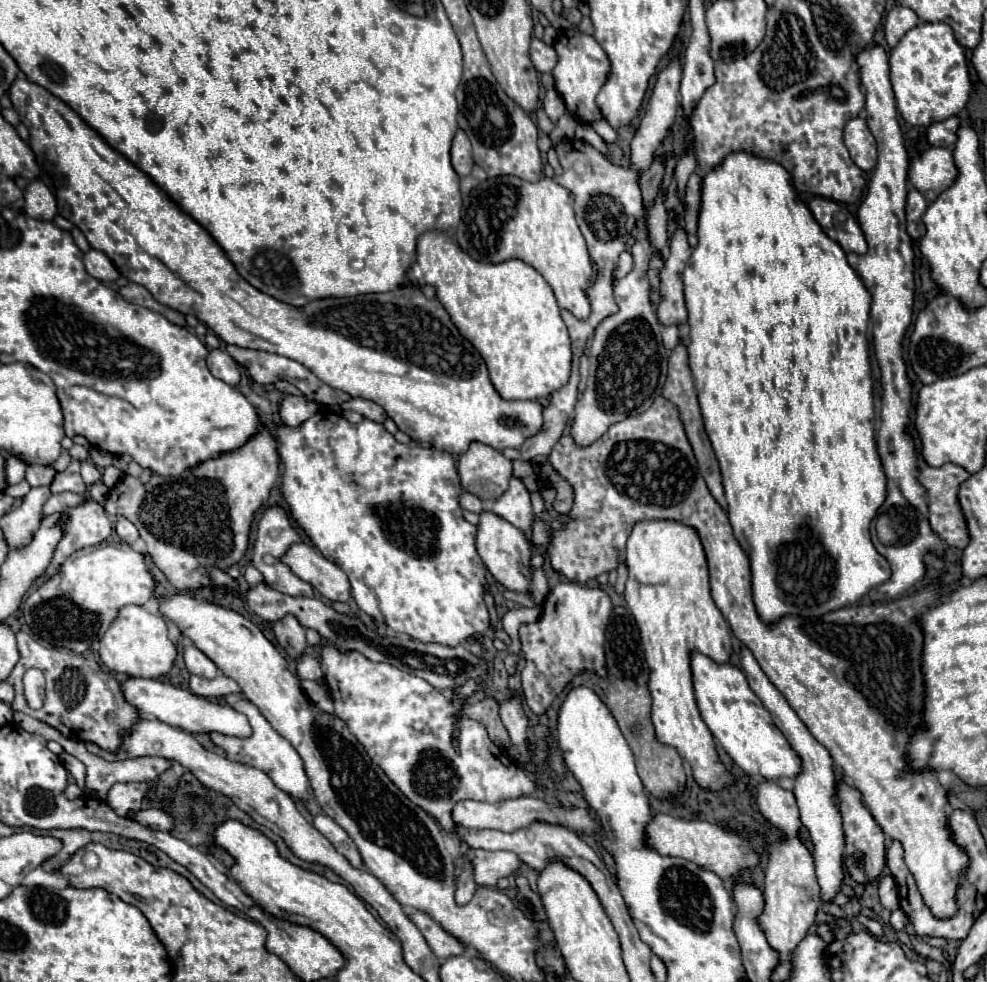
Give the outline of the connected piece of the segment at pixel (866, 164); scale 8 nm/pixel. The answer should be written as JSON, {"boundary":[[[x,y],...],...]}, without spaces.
{"boundary":[[[851,118],[845,126],[845,146],[851,154],[851,160],[863,170],[871,172],[877,164],[877,146],[875,138],[869,132],[863,118]]]}

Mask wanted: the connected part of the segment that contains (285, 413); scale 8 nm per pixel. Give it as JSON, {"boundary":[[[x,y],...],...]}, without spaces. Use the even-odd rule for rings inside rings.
{"boundary":[[[285,396],[281,406],[279,406],[279,416],[281,416],[285,426],[297,428],[305,420],[309,420],[317,410],[319,410],[317,402],[305,400],[301,396]]]}

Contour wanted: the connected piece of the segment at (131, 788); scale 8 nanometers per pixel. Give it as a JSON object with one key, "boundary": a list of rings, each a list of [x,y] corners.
{"boundary":[[[129,782],[129,784],[113,784],[107,792],[107,804],[113,808],[117,816],[127,816],[127,810],[141,810],[143,798],[149,794],[147,782]]]}

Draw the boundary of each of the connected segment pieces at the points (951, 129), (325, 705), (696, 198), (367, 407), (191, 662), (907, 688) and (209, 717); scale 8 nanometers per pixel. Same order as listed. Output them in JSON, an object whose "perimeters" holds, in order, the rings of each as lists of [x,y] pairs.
{"perimeters":[[[[951,116],[943,122],[935,122],[927,128],[925,132],[925,140],[931,146],[939,146],[939,148],[953,148],[957,142],[957,128],[959,128],[959,118]]],[[[303,680],[303,682],[301,682],[301,688],[303,688],[303,692],[307,694],[307,698],[309,698],[321,712],[327,712],[327,714],[333,712],[333,700],[331,700],[327,688],[323,686],[323,682]]],[[[693,174],[687,182],[687,194],[685,194],[685,232],[695,234],[697,232],[697,218],[699,218],[699,208],[701,208],[701,176]]],[[[351,398],[349,402],[344,402],[341,405],[341,409],[355,410],[359,414],[363,414],[365,418],[373,420],[373,422],[383,422],[385,420],[385,412],[379,404],[375,402],[369,402],[369,400],[363,400],[363,398]]],[[[187,646],[183,650],[183,660],[185,660],[185,668],[189,670],[189,674],[197,674],[203,678],[215,678],[217,676],[217,666],[195,646]]],[[[657,396],[651,404],[649,410],[645,410],[643,414],[639,416],[629,416],[625,418],[623,422],[617,422],[613,424],[607,434],[603,434],[597,442],[593,442],[591,446],[587,448],[579,448],[573,438],[569,436],[569,430],[565,430],[565,434],[561,436],[561,440],[555,444],[553,452],[549,454],[551,458],[551,464],[553,468],[565,476],[569,480],[569,484],[573,486],[575,490],[575,502],[573,502],[573,508],[569,512],[569,518],[571,522],[565,524],[563,530],[555,530],[553,532],[553,538],[551,538],[551,544],[547,546],[547,552],[549,552],[549,558],[551,558],[551,566],[553,570],[561,572],[565,578],[569,580],[577,580],[581,584],[589,582],[589,580],[595,580],[599,574],[603,572],[609,572],[613,568],[617,568],[617,562],[621,558],[625,558],[625,542],[631,534],[631,528],[635,522],[639,520],[657,520],[657,518],[665,518],[665,520],[677,520],[677,522],[683,522],[687,526],[693,526],[697,532],[699,532],[699,538],[703,542],[703,548],[707,552],[707,560],[709,560],[709,570],[711,570],[711,596],[717,604],[717,608],[723,612],[723,616],[727,618],[733,634],[753,652],[753,656],[757,658],[759,666],[763,668],[763,672],[769,676],[769,680],[777,686],[777,690],[787,698],[787,702],[793,706],[793,710],[797,712],[797,716],[805,722],[805,726],[809,728],[809,732],[829,750],[831,758],[843,768],[843,778],[855,786],[861,794],[863,794],[863,800],[869,808],[869,812],[873,814],[873,818],[877,820],[877,824],[881,826],[881,830],[891,836],[893,840],[899,840],[903,844],[903,850],[905,850],[905,864],[907,868],[911,870],[911,874],[915,876],[915,882],[917,882],[917,888],[919,892],[923,894],[923,900],[925,904],[931,908],[931,912],[937,916],[937,918],[947,918],[947,916],[953,916],[957,906],[955,906],[955,882],[961,874],[961,870],[967,868],[967,854],[951,840],[951,834],[947,830],[947,814],[945,814],[945,804],[947,804],[947,792],[943,790],[943,786],[939,784],[937,780],[937,774],[935,772],[907,772],[905,770],[905,750],[907,750],[907,744],[911,740],[911,734],[921,726],[921,714],[923,714],[923,674],[921,674],[921,650],[923,650],[923,636],[921,636],[921,630],[915,622],[915,616],[925,610],[935,598],[939,598],[939,592],[937,592],[937,586],[931,586],[931,588],[925,588],[923,592],[919,594],[911,594],[907,598],[899,598],[899,600],[893,600],[889,604],[873,604],[873,606],[849,606],[849,608],[839,608],[839,610],[833,610],[833,612],[827,612],[823,614],[821,618],[817,620],[807,620],[807,618],[801,618],[801,616],[783,616],[779,618],[777,622],[771,622],[771,624],[765,624],[757,610],[755,610],[755,604],[753,604],[753,592],[751,592],[751,568],[749,568],[749,556],[743,552],[743,548],[739,546],[739,542],[735,540],[733,536],[733,530],[731,530],[731,524],[729,524],[729,518],[727,514],[723,512],[723,508],[719,504],[715,504],[715,498],[711,496],[711,492],[707,490],[705,486],[705,480],[699,472],[699,466],[695,462],[695,456],[693,456],[693,450],[691,450],[691,444],[685,436],[685,430],[683,430],[683,422],[679,418],[679,410],[675,408],[675,404],[671,404],[669,400],[665,400],[663,396]]],[[[129,676],[125,682],[121,682],[121,692],[123,692],[123,698],[131,706],[135,706],[139,716],[143,716],[143,718],[161,720],[165,724],[171,724],[171,726],[187,730],[187,732],[221,732],[221,734],[239,736],[239,738],[251,736],[251,726],[249,726],[245,714],[233,710],[227,704],[207,702],[205,698],[201,698],[193,692],[187,692],[183,688],[177,688],[171,682]]]]}

